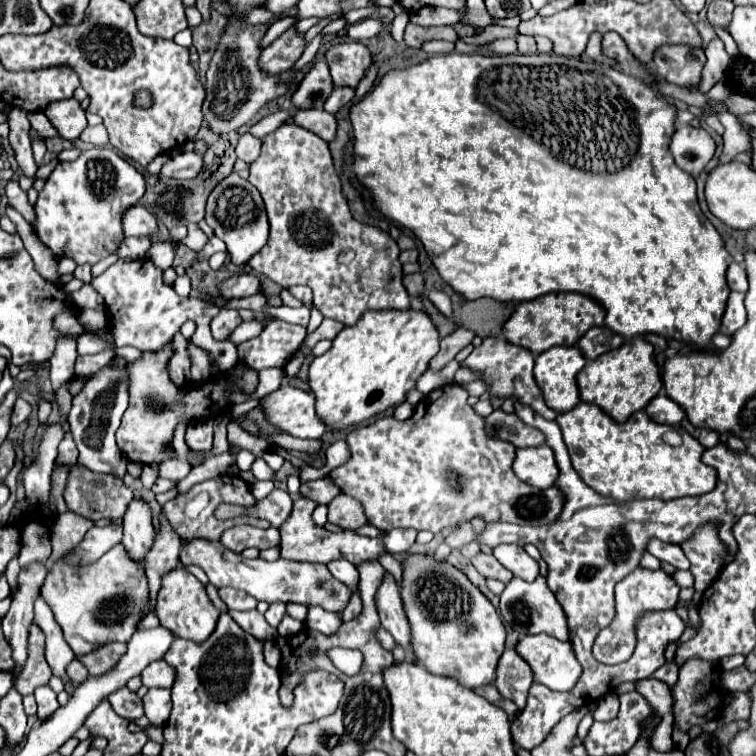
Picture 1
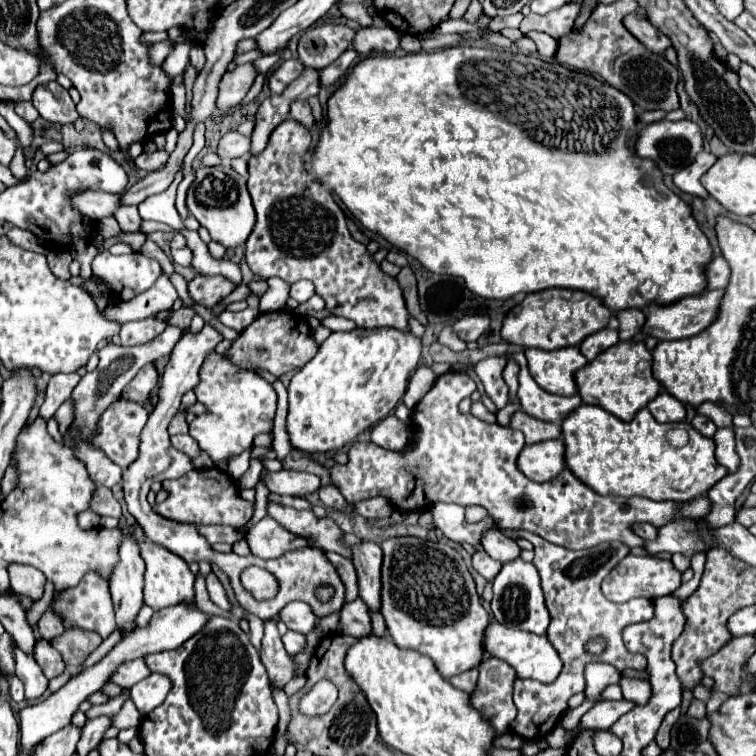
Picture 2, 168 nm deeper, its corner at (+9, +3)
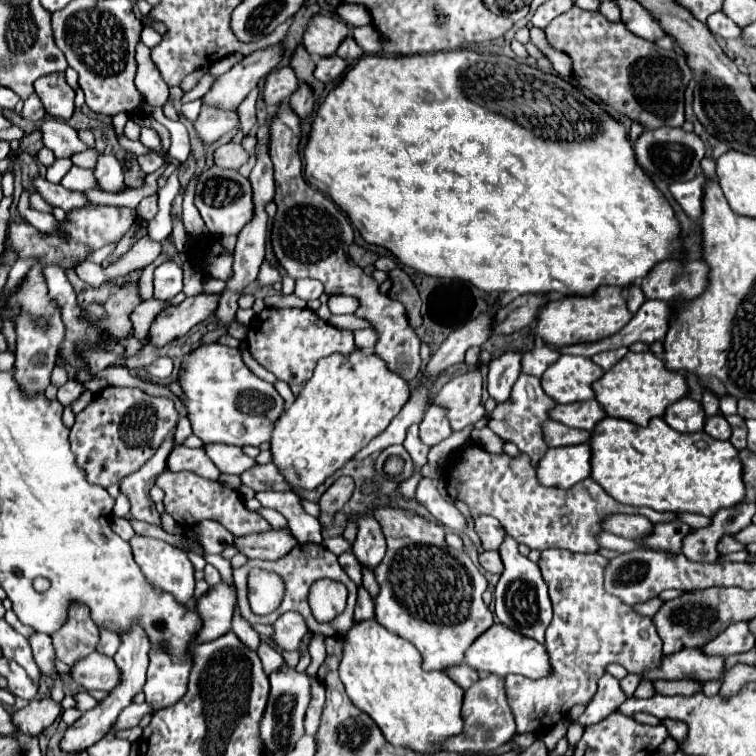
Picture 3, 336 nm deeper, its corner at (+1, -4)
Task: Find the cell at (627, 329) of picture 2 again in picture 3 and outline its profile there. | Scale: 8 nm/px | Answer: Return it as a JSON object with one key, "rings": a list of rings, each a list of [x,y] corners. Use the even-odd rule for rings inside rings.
{"rings":[[[638,285],[626,289],[626,299],[628,299],[628,309],[632,313],[636,313],[640,309],[640,303],[646,301],[646,297],[644,297],[644,293],[642,293],[642,289]]]}

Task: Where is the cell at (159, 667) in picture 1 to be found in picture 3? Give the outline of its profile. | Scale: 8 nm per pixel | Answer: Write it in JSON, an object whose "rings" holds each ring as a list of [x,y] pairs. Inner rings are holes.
{"rings":[[[90,653],[86,659],[80,659],[70,667],[70,677],[86,691],[92,691],[92,689],[110,691],[118,683],[120,673],[112,657]]]}

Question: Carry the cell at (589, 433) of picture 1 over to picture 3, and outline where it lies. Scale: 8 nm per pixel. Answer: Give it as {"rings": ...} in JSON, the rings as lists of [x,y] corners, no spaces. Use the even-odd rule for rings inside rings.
{"rings":[[[604,417],[592,431],[590,445],[592,479],[620,503],[712,517],[720,509],[742,503],[746,497],[740,453],[732,443],[718,441],[704,431],[678,433],[662,417],[654,417],[648,427]],[[696,441],[704,441],[706,447],[696,447]]]}

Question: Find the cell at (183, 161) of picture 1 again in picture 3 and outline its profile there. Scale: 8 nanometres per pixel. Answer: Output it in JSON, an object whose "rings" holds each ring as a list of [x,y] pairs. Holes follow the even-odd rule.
{"rings":[[[146,153],[146,155],[140,155],[138,157],[138,165],[142,167],[142,171],[148,175],[148,173],[154,173],[156,169],[162,167],[162,159],[156,155],[156,153]]]}

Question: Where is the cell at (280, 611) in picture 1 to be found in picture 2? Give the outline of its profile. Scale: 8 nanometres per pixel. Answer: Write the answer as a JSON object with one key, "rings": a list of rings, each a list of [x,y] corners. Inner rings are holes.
{"rings":[[[264,620],[264,638],[262,638],[260,658],[270,674],[270,680],[276,686],[286,686],[286,682],[292,680],[296,668],[294,668],[288,652],[284,650],[284,644],[280,640],[274,620]]]}

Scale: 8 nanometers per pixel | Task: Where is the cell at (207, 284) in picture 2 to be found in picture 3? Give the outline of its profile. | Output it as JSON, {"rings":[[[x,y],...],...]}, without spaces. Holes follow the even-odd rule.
{"rings":[[[198,295],[188,297],[176,307],[168,307],[162,313],[156,315],[156,319],[150,325],[148,333],[148,345],[164,347],[170,341],[186,335],[194,325],[204,321],[208,315],[212,315],[218,307],[218,295]]]}

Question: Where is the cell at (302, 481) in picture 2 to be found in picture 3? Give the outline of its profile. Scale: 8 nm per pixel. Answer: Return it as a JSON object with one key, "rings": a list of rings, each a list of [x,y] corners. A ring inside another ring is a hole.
{"rings":[[[266,463],[266,465],[254,465],[250,469],[246,469],[240,475],[242,485],[254,489],[254,491],[288,491],[286,481],[282,479],[282,475],[278,473],[278,467],[274,467],[274,463]]]}

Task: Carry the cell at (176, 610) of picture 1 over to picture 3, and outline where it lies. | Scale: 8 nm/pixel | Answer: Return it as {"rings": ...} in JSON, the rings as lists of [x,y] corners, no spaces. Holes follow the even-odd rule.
{"rings":[[[134,535],[128,543],[132,547],[134,561],[140,565],[142,573],[148,577],[150,583],[154,583],[156,587],[160,587],[166,593],[172,593],[178,599],[178,603],[190,601],[190,597],[194,593],[194,567],[190,565],[184,549],[178,549],[174,545],[168,545],[166,541],[144,537],[144,535]]]}

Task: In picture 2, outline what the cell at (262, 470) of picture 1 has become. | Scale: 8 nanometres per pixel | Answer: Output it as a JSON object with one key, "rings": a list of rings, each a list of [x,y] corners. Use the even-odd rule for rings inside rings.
{"rings":[[[242,452],[238,456],[234,456],[230,462],[228,462],[228,474],[238,480],[246,470],[248,470],[248,460],[250,460],[250,452]]]}

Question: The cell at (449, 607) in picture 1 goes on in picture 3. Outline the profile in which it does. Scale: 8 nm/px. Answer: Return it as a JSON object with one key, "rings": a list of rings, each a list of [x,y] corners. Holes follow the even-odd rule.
{"rings":[[[378,507],[378,509],[374,509],[374,517],[376,517],[376,521],[380,523],[382,533],[384,533],[384,537],[386,537],[386,545],[388,545],[382,563],[378,563],[378,567],[374,567],[374,577],[376,577],[378,585],[380,585],[380,593],[374,597],[374,603],[376,603],[376,621],[378,621],[382,627],[386,627],[388,631],[392,631],[392,633],[400,635],[402,639],[410,641],[410,643],[420,651],[420,655],[422,655],[422,667],[424,667],[426,671],[442,671],[444,667],[462,663],[466,649],[474,643],[474,639],[476,639],[478,635],[482,635],[482,633],[486,631],[486,627],[490,627],[490,625],[494,623],[494,621],[492,621],[492,619],[494,619],[492,611],[490,611],[488,605],[482,601],[482,593],[486,591],[486,577],[478,571],[478,567],[470,561],[470,557],[468,557],[464,551],[456,551],[456,549],[452,549],[452,547],[446,545],[446,541],[444,541],[444,533],[446,533],[446,531],[444,531],[444,527],[442,527],[440,523],[436,523],[436,521],[428,519],[428,517],[422,517],[422,515],[418,515],[416,511],[410,511],[410,509]]]}

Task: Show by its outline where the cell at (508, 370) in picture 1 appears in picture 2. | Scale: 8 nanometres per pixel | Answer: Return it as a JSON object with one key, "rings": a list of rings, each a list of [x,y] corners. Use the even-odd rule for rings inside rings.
{"rings":[[[514,352],[514,354],[508,354],[506,358],[518,362],[518,366],[520,366],[518,398],[520,398],[522,410],[526,414],[530,414],[538,420],[544,420],[544,422],[560,422],[560,420],[564,420],[564,416],[568,412],[572,412],[574,408],[578,408],[582,404],[578,394],[574,394],[570,398],[562,398],[562,396],[554,396],[550,392],[544,392],[530,376],[524,352]]]}

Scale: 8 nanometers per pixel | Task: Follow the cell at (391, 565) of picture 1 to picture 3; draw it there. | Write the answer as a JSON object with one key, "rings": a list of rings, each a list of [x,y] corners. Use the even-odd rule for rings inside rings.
{"rings":[[[342,536],[324,539],[322,545],[337,556],[352,549],[352,544]]]}

